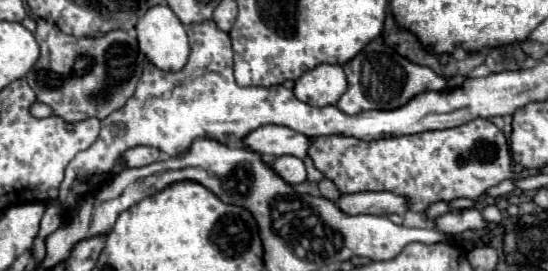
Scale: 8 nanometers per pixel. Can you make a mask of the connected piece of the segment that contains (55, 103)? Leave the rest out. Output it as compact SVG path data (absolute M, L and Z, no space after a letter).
M37 19L35 39L41 47L41 57L27 73L27 83L41 103L47 103L55 115L69 123L87 117L105 119L109 113L125 105L141 79L145 55L139 51L137 39L123 29L99 37L77 39L59 31L57 25Z

